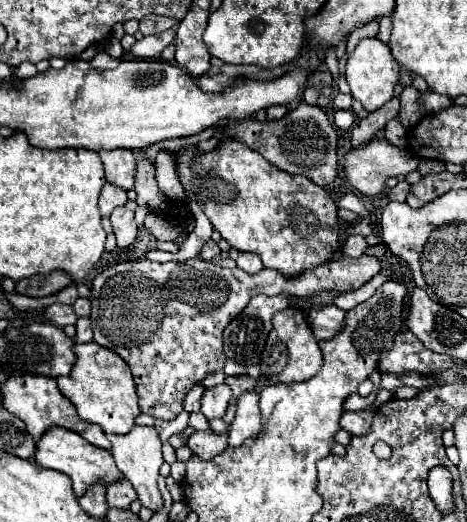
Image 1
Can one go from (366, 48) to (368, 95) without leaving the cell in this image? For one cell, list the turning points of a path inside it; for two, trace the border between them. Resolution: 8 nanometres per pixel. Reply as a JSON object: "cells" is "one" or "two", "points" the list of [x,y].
{"cells":"one","points":[[370,86]]}

